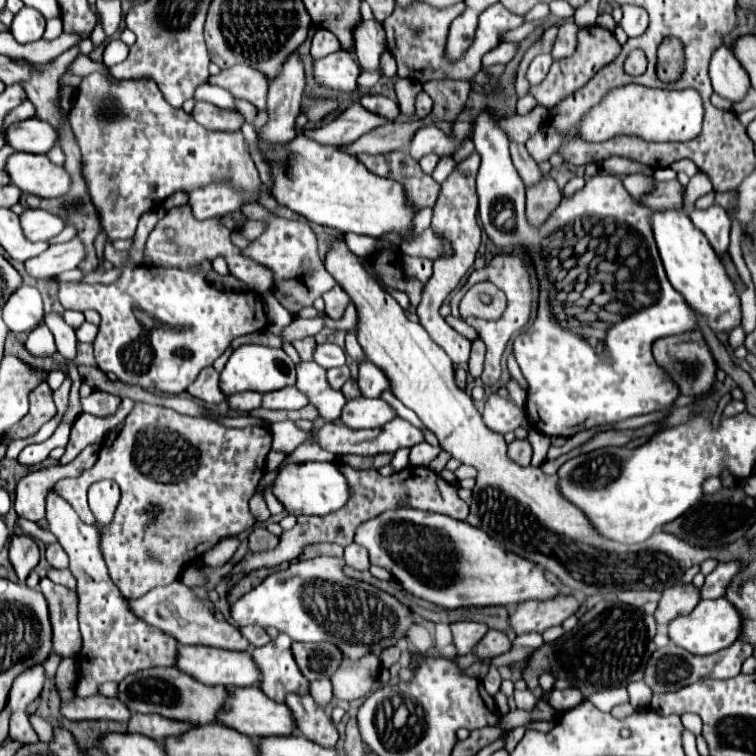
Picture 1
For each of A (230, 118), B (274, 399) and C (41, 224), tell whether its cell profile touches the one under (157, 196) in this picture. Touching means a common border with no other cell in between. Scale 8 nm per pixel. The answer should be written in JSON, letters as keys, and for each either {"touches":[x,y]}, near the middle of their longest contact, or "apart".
{"A":{"touches":[212,129]},"B":"apart","C":"apart"}

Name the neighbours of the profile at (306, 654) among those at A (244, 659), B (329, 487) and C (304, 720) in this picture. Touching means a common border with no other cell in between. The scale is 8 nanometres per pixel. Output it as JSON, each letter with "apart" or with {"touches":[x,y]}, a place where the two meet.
{"A":"apart","B":"apart","C":"apart"}

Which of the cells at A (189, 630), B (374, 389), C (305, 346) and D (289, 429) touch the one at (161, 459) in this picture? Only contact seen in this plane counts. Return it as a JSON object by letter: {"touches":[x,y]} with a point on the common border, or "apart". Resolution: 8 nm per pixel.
{"A":{"touches":[152,589]},"B":"apart","C":"apart","D":{"touches":[271,436]}}

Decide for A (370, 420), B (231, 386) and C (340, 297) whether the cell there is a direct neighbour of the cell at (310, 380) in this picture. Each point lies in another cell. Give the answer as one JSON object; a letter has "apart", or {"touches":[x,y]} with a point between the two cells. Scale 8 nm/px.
{"A":{"touches":[340,410]},"B":{"touches":[295,374]},"C":"apart"}

